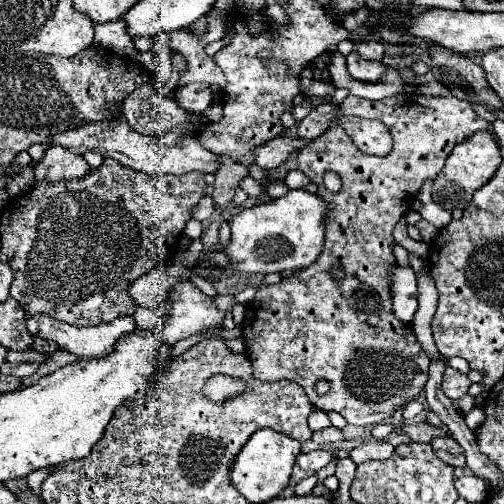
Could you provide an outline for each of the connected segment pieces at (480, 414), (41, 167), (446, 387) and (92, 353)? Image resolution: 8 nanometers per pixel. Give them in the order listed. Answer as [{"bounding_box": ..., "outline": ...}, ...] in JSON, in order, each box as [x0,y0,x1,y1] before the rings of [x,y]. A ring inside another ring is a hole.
[{"bounding_box":[464,406,484,430],"outline":[[[482,406],[472,408],[472,410],[464,416],[464,420],[466,420],[466,424],[468,424],[470,430],[476,430],[476,428],[484,422],[484,408],[482,408]]]},{"bounding_box":[34,146,90,182],"outline":[[[52,146],[46,148],[44,158],[36,164],[34,182],[64,182],[64,180],[80,180],[90,172],[90,166],[80,154],[68,152],[68,148]]]},{"bounding_box":[442,366,470,400],"outline":[[[446,366],[446,372],[444,372],[444,382],[442,382],[442,390],[444,394],[450,398],[450,400],[458,400],[462,396],[468,394],[468,388],[470,388],[470,380],[466,374]]]},{"bounding_box":[26,316,134,360],"outline":[[[32,316],[32,320],[28,320],[26,326],[28,326],[28,332],[32,336],[54,340],[58,346],[66,348],[78,360],[88,360],[88,358],[104,358],[104,356],[108,356],[114,350],[114,344],[122,336],[134,332],[134,318],[132,316],[122,316],[122,318],[116,318],[116,320],[108,322],[108,324],[98,324],[98,326],[88,326],[88,328],[74,328],[70,324],[52,320],[50,316]]]}]

